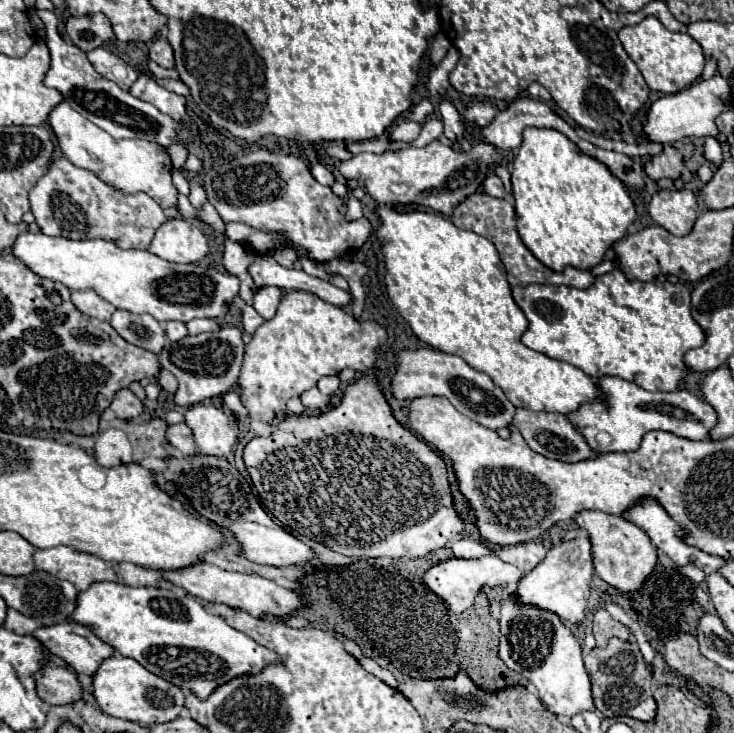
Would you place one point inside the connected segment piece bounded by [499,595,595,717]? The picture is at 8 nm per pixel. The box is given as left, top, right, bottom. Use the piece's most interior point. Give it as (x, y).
(535, 643)

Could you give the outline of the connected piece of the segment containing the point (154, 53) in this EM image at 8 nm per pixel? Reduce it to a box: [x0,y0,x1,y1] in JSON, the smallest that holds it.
[149,37,175,67]

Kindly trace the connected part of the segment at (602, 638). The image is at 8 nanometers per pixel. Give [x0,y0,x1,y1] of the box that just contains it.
[593,609,631,647]

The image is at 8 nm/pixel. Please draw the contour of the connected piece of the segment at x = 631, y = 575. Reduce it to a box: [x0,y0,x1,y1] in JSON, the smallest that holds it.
[575,511,657,591]

